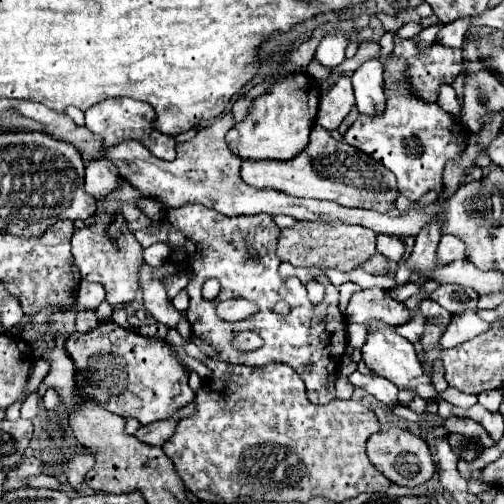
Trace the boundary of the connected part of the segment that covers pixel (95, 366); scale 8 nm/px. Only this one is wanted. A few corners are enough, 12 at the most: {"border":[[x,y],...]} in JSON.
{"border":[[71,333],[79,391],[141,425],[195,399],[165,339]]}

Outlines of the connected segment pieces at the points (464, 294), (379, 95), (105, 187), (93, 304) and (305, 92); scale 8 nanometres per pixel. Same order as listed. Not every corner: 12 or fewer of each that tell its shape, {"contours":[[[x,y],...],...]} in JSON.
{"contours":[[[439,285],[431,299],[449,313],[477,309],[477,291],[463,285]],[[365,61],[351,73],[357,109],[385,107],[383,63]],[[113,161],[85,163],[85,191],[103,199],[117,187]],[[81,281],[79,309],[97,309],[105,299],[103,285]],[[271,55],[265,93],[227,133],[241,159],[291,159],[309,143],[319,83]]]}

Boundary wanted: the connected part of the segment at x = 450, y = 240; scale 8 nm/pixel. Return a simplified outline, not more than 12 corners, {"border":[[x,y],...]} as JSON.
{"border":[[443,235],[437,257],[441,263],[463,259],[465,241]]}

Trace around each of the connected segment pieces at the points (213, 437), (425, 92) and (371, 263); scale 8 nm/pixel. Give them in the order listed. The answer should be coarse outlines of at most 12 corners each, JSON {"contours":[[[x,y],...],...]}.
{"contours":[[[203,361],[163,451],[201,501],[385,491],[373,411]],[[395,39],[393,53],[407,61],[407,77],[425,101],[461,71],[463,53],[413,39]],[[377,251],[357,269],[371,275],[385,275],[389,257]]]}

